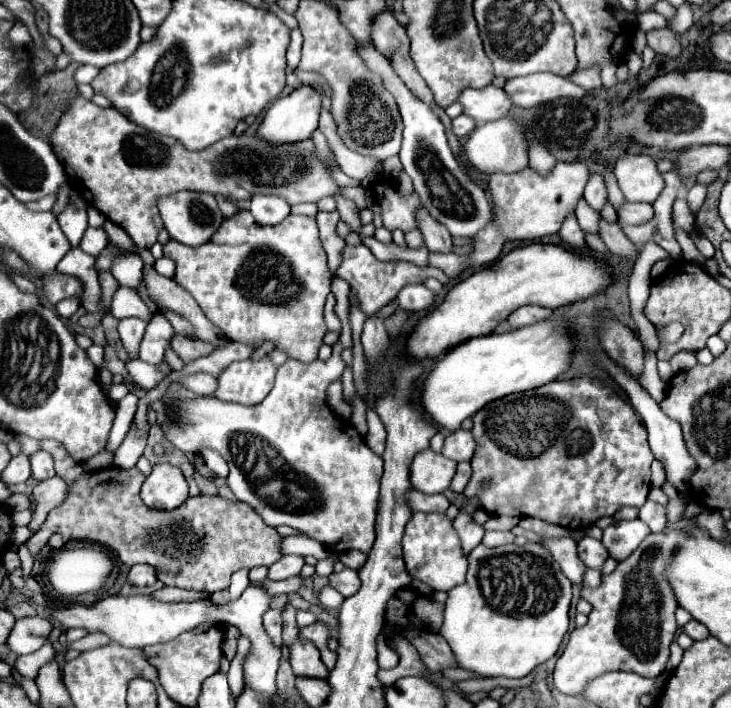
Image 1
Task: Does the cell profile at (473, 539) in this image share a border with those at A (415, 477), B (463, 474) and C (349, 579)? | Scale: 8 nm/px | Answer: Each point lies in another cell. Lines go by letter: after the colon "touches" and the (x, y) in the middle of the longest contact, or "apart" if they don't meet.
A: apart
B: apart
C: apart

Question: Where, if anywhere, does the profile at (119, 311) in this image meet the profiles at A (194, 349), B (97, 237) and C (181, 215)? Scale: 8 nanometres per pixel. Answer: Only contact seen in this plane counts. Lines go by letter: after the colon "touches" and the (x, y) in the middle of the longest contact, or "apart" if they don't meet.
A: apart
B: apart
C: apart

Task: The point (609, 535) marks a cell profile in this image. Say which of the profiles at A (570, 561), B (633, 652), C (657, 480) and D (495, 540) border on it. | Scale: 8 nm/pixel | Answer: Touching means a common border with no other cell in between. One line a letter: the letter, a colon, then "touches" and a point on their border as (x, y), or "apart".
A: apart
B: touches (635, 548)
C: apart
D: apart

